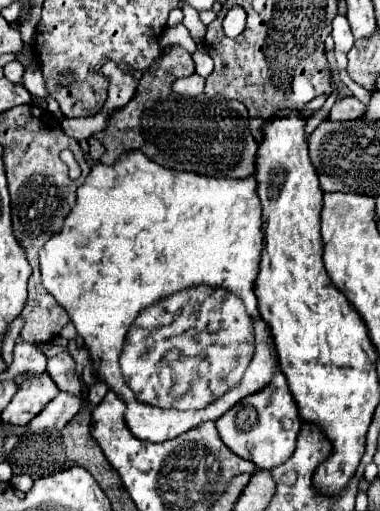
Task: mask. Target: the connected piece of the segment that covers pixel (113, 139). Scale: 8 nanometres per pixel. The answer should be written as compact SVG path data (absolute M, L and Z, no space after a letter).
M170 48L162 54L162 58L140 78L140 86L132 102L116 110L110 116L108 126L96 134L106 148L100 158L102 164L112 166L122 154L142 150L152 162L178 172L220 178L248 178L256 172L258 144L250 132L248 108L238 100L218 96L174 96L170 86L172 80L188 74L194 74L194 62L184 48Z

